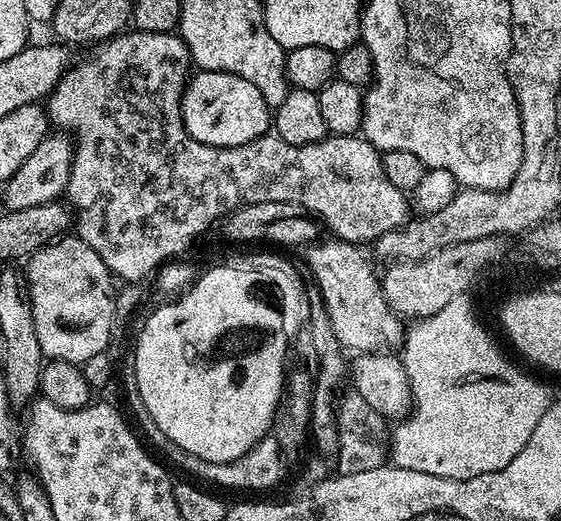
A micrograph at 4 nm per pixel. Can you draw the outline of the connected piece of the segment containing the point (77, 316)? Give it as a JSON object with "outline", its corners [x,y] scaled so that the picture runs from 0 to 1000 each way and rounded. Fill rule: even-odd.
{"outline":[[[111,455],[50,491],[45,509],[41,541],[48,553],[52,591],[62,616],[62,647],[70,647],[75,683],[82,691],[103,689],[143,701],[155,693],[155,685],[169,685],[169,678],[189,674],[200,647],[205,536],[194,526],[191,509],[184,509],[176,486],[169,486],[169,478],[144,459]]]}

